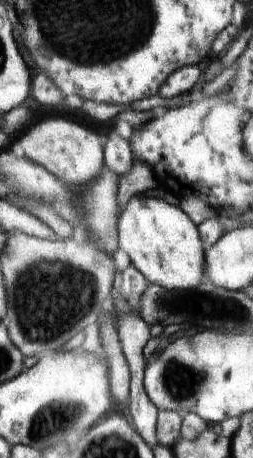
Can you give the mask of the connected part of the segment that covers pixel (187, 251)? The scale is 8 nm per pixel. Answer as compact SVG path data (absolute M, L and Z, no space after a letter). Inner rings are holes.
M134 194L121 212L119 226L121 249L127 252L131 263L138 269L138 272L142 273L142 276L146 277L148 284L158 284L170 292L176 292L201 286L206 279L208 261L205 259L204 239L200 229L193 220L190 220L184 210L180 210L180 207L166 204L164 199L140 198L140 195Z

